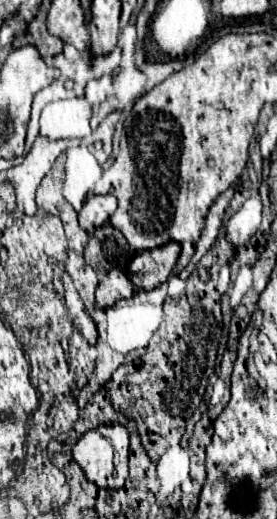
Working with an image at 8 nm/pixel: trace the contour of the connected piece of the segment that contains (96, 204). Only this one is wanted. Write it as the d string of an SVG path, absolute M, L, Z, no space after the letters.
M94 195L94 197L90 197L84 203L82 211L78 213L80 227L88 235L92 235L100 225L104 225L112 217L116 207L118 207L116 205L116 197L112 197L112 195Z

